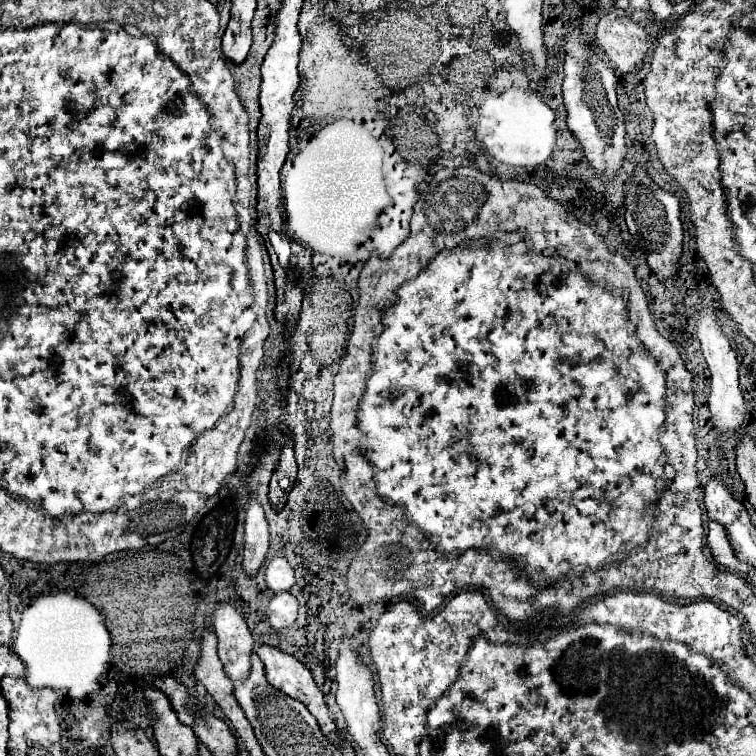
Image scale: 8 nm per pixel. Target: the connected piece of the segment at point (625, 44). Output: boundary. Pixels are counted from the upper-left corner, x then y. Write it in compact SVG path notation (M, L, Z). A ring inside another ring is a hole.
M619 8L599 20L593 40L605 50L619 72L635 70L637 62L641 62L649 50L647 32Z

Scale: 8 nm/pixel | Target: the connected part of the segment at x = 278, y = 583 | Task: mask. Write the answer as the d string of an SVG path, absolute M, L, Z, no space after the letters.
M281 556L271 558L271 560L265 564L263 570L265 570L265 584L267 584L267 588L273 590L273 592L289 590L289 588L295 584L293 570L291 570L291 566L287 564L287 560L281 558Z

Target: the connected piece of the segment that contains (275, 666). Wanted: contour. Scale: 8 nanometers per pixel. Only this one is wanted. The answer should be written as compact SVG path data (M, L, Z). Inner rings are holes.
M263 644L263 646L257 648L257 652L259 652L259 656L261 656L261 662L265 664L267 682L269 682L273 688L283 690L287 696L291 696L291 698L303 702L303 704L307 706L307 710L317 718L317 722L319 722L321 732L325 734L325 738L327 738L327 740L335 740L335 746L339 746L339 744L341 744L341 738L337 736L335 724L333 724L333 720L329 718L329 710L327 710L327 706L325 706L325 700L323 700L323 694L321 694L321 690L315 686L311 672L309 672L297 658L293 658L291 654L281 652L279 648L265 646L265 644ZM333 736L335 736L335 738L333 738Z

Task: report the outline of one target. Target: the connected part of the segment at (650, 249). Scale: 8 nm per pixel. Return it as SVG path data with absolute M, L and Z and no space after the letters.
M637 168L629 176L627 182L629 182L627 190L625 190L625 206L627 206L625 222L627 222L627 228L633 236L639 238L639 246L645 248L647 264L657 274L657 278L659 280L671 278L677 270L677 262L681 258L681 246L683 246L679 200L673 192L667 192L661 186L657 186L651 180L651 176L647 174L647 170L643 170L643 168Z

